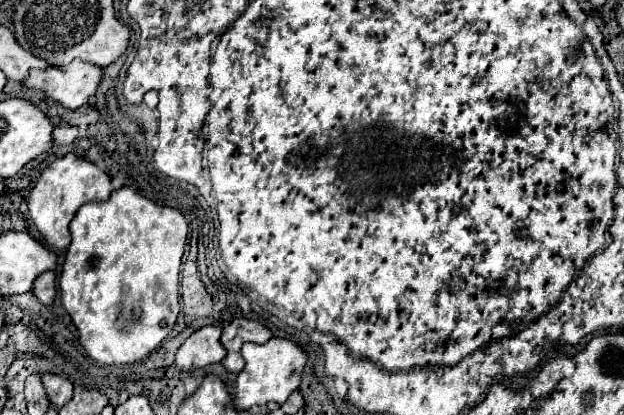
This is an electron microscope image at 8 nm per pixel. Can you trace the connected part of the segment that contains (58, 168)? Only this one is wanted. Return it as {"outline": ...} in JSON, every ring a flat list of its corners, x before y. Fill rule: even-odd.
{"outline":[[68,153,62,159,56,159,50,167,46,167,30,191,28,197,28,211,38,227,40,235,44,237,46,245,52,249,66,249,70,245,70,221,76,211,88,201,106,201,112,193,110,177,98,169,94,163,78,157,76,153]]}

